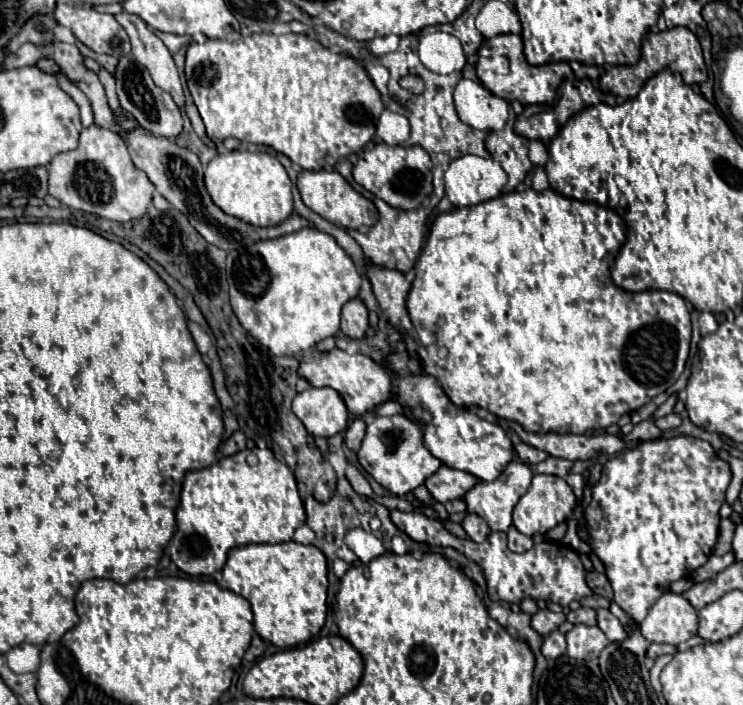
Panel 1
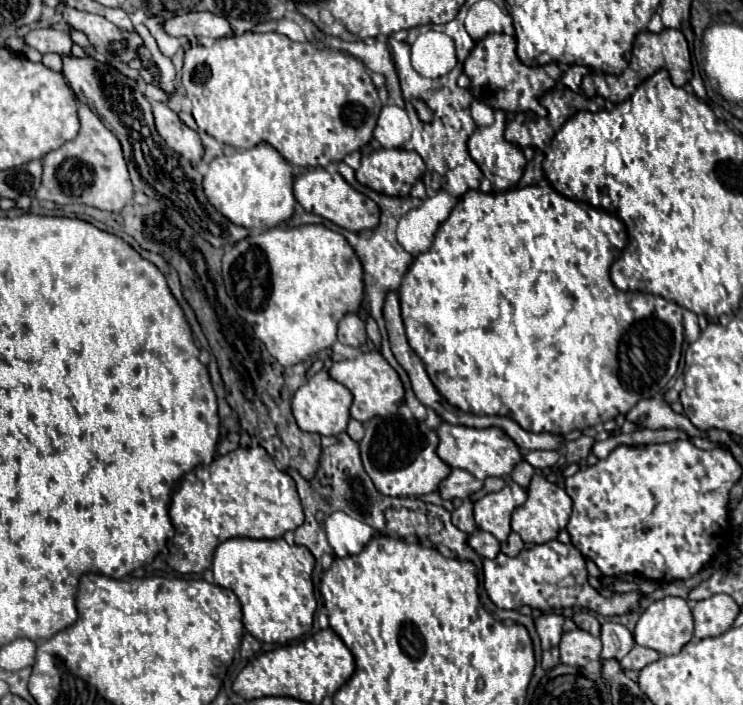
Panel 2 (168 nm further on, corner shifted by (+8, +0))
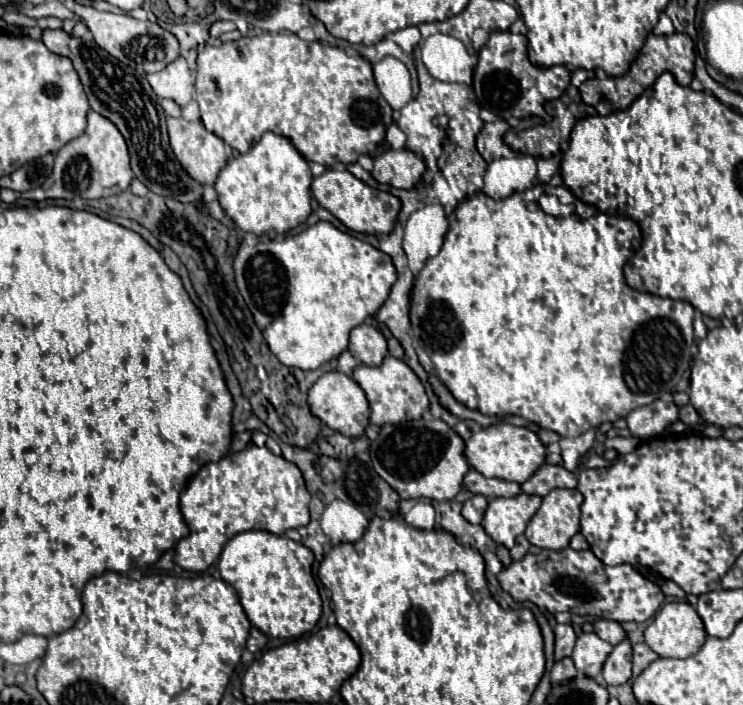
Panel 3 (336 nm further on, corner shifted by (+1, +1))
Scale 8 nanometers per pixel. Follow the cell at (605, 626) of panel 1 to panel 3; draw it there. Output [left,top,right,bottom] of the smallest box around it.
[603,637,633,685]

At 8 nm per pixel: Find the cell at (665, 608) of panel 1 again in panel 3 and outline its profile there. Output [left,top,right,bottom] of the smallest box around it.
[645,601,707,657]

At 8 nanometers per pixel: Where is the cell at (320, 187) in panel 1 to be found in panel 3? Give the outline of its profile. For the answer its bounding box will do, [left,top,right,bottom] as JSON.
[311,169,399,235]

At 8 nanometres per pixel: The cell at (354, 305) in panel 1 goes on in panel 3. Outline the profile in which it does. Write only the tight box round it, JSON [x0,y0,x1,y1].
[349,325,387,365]

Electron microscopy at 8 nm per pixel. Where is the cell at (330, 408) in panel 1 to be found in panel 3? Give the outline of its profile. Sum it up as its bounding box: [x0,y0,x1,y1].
[307,371,369,437]

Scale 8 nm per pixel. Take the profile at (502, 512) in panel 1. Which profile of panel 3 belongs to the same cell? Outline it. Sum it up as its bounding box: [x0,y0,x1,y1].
[483,493,541,549]

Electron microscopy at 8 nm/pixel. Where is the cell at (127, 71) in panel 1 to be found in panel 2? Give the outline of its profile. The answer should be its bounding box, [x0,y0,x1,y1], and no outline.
[154,104,204,166]

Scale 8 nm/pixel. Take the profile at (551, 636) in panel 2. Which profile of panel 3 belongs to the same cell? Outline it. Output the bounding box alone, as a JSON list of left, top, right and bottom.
[553,625,575,659]

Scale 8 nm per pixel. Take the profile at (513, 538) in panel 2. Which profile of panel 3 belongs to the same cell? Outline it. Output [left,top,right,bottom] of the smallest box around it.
[511,535,531,559]

